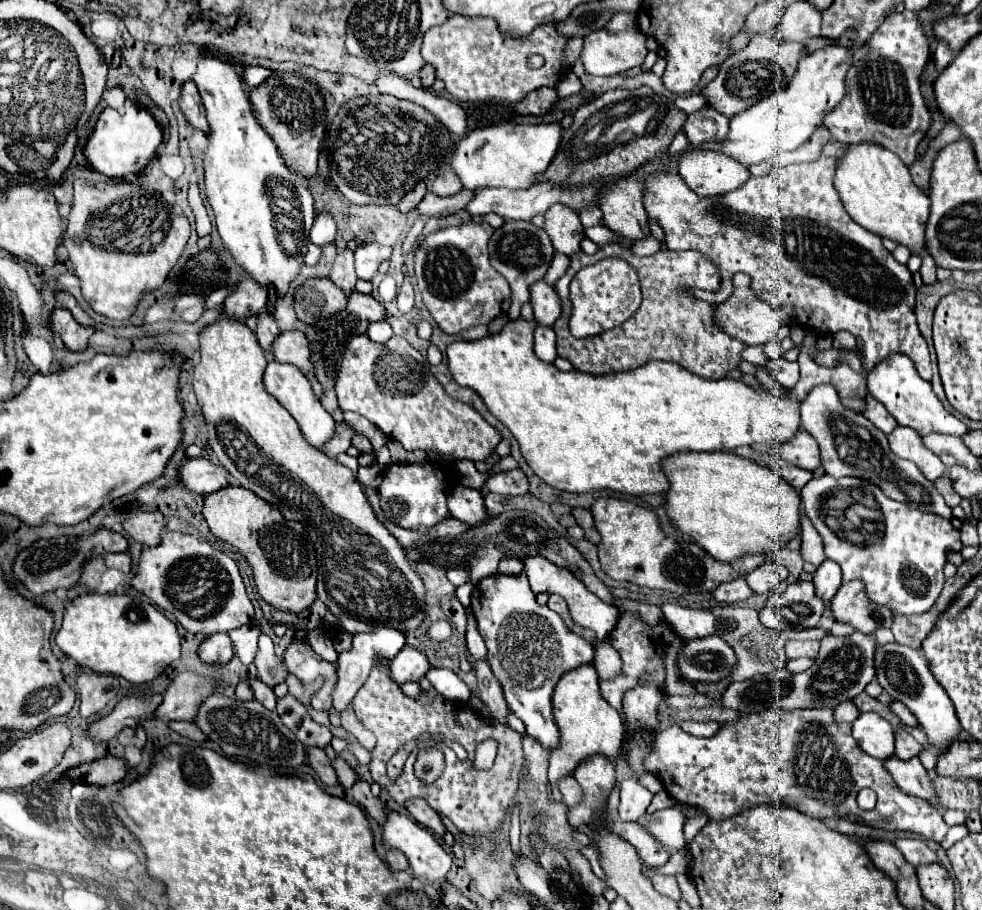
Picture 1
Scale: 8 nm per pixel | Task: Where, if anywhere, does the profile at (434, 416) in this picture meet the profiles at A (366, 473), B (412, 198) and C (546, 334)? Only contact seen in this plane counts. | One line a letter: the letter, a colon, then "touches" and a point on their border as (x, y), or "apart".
A: apart
B: apart
C: apart

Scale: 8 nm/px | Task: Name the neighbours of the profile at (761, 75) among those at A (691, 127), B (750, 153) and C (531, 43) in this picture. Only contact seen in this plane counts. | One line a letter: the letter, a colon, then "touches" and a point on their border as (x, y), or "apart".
A: touches (717, 111)
B: touches (773, 90)
C: apart

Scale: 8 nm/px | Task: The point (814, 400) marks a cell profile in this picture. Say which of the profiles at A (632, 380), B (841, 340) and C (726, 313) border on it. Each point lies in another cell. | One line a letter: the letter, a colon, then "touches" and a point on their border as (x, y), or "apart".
A: touches (838, 394)
B: apart
C: apart

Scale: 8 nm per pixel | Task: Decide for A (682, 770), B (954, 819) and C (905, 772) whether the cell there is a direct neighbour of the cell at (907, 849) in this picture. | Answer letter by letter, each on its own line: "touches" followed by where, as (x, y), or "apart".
A: touches (923, 839)
B: apart
C: apart

